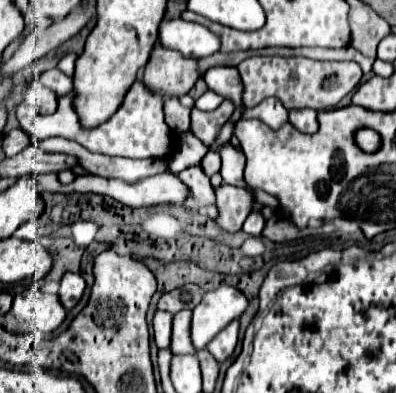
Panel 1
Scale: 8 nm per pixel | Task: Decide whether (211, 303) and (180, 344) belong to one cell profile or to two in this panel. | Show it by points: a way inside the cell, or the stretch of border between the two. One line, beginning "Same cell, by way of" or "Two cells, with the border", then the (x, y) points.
Two cells, with the border (193, 309), (190, 336), (192, 344), (194, 345), (194, 348), (197, 351)

